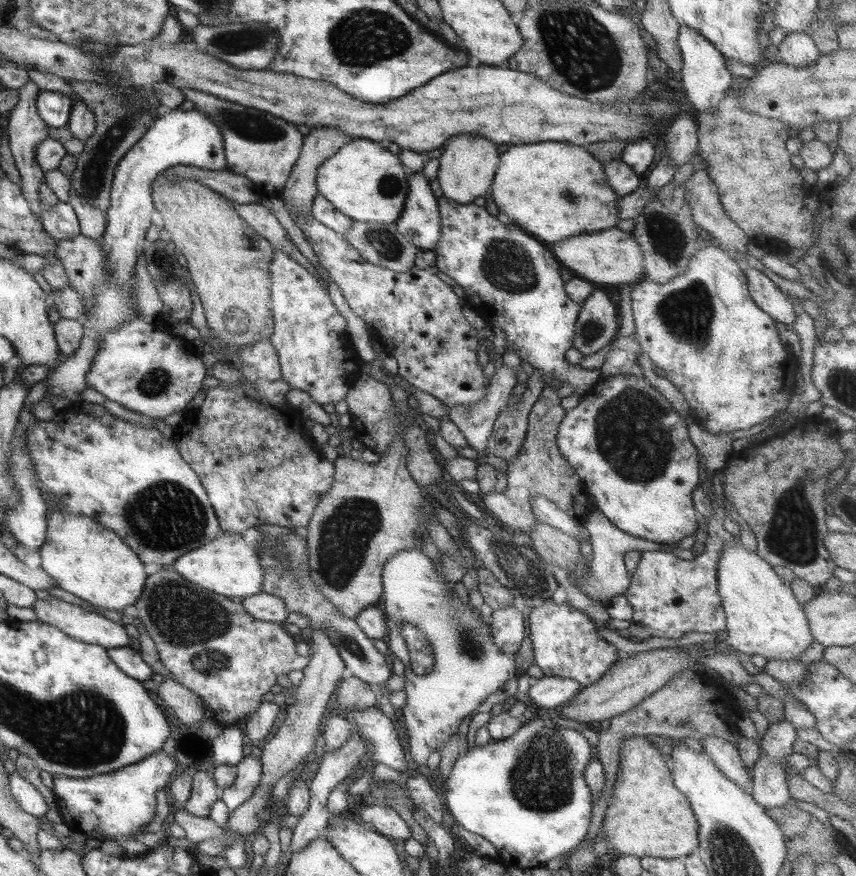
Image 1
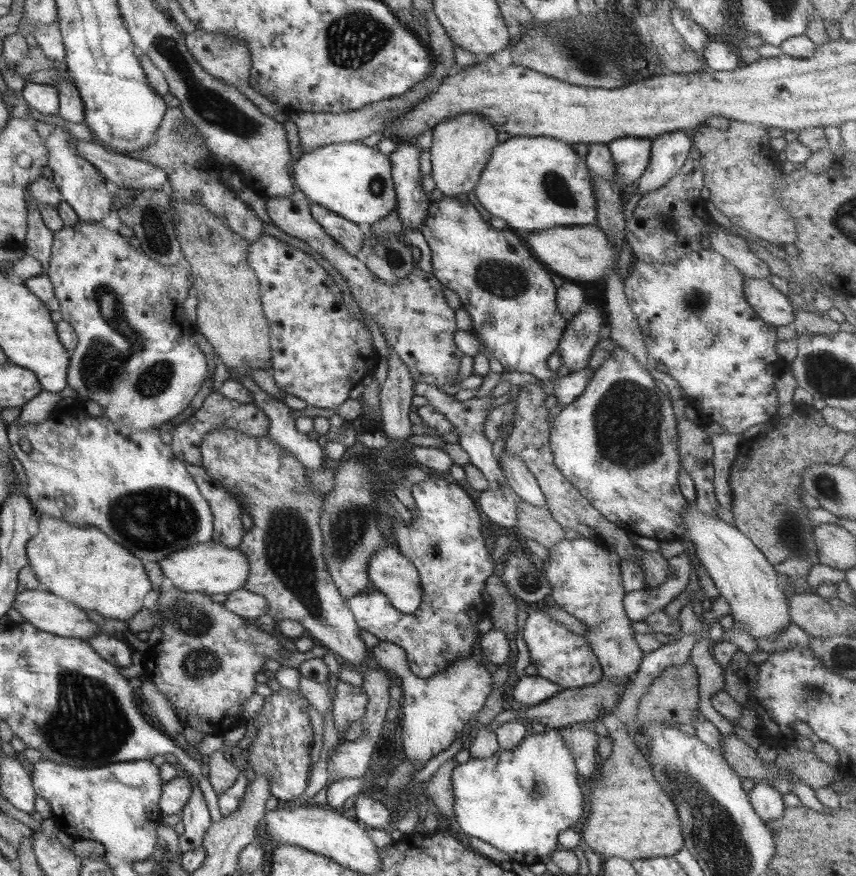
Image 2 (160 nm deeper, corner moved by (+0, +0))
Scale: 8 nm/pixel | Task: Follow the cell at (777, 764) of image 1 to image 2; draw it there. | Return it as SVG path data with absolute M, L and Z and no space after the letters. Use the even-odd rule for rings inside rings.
M757 782L748 793L748 799L750 799L754 812L760 815L764 822L768 823L783 817L786 809L783 795L772 785Z

